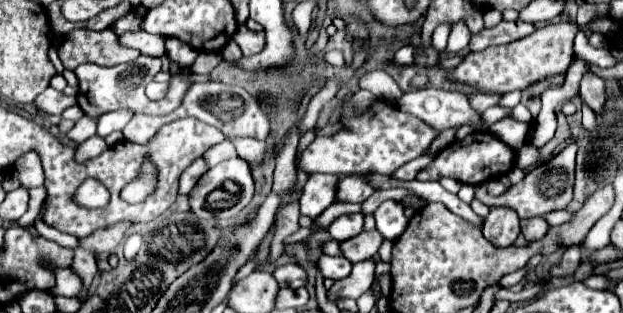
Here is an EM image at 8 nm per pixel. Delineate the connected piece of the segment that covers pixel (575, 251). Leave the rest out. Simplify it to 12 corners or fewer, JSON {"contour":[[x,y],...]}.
{"contour":[[567,247],[561,263],[551,265],[553,277],[573,275],[579,267],[581,247]]}

